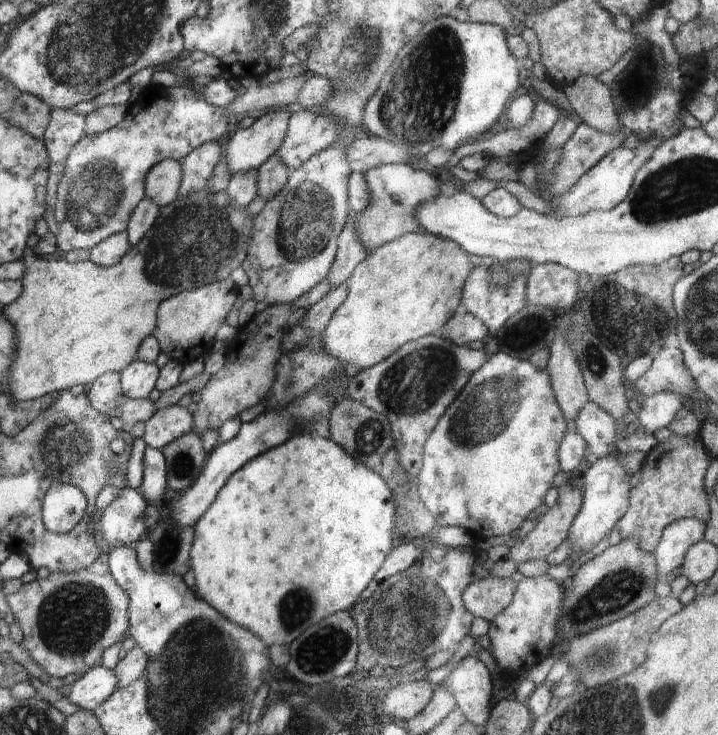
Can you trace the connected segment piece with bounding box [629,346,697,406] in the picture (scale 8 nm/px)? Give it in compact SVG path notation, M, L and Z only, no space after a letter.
M678 346L661 349L653 356L652 366L634 382L629 385L644 396L652 396L656 392L668 390L678 396L684 396L685 406L693 402L694 378L684 364L684 356Z

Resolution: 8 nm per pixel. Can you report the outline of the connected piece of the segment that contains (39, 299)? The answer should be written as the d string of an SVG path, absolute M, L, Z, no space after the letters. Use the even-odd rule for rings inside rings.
M205 188L186 198L177 197L169 206L159 208L152 228L113 266L96 266L90 259L80 263L44 260L27 250L23 260L26 274L21 280L22 294L15 302L1 305L5 316L18 330L17 356L14 356L6 388L10 398L20 401L40 399L79 384L93 384L106 372L120 373L137 359L140 342L154 332L156 310L164 298L170 298L180 290L194 290L214 280L226 280L232 270L242 266L250 236L254 234L252 220L247 208L236 208L225 190L210 192Z

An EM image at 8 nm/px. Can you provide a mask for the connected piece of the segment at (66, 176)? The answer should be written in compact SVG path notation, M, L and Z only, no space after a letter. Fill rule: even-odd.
M151 84L144 88L139 98L134 103L130 102L126 117L117 126L99 134L85 134L66 158L55 205L57 248L66 254L78 249L91 250L106 238L126 231L132 212L145 198L144 178L154 164L165 159L180 162L194 148L224 138L234 125L228 110L208 104L197 86L183 84L166 88Z

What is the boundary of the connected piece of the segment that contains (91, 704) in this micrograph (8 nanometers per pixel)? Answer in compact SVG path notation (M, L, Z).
M103 665L94 667L72 684L66 698L72 704L93 712L113 694L116 682L118 682L116 674L113 674L112 671Z

